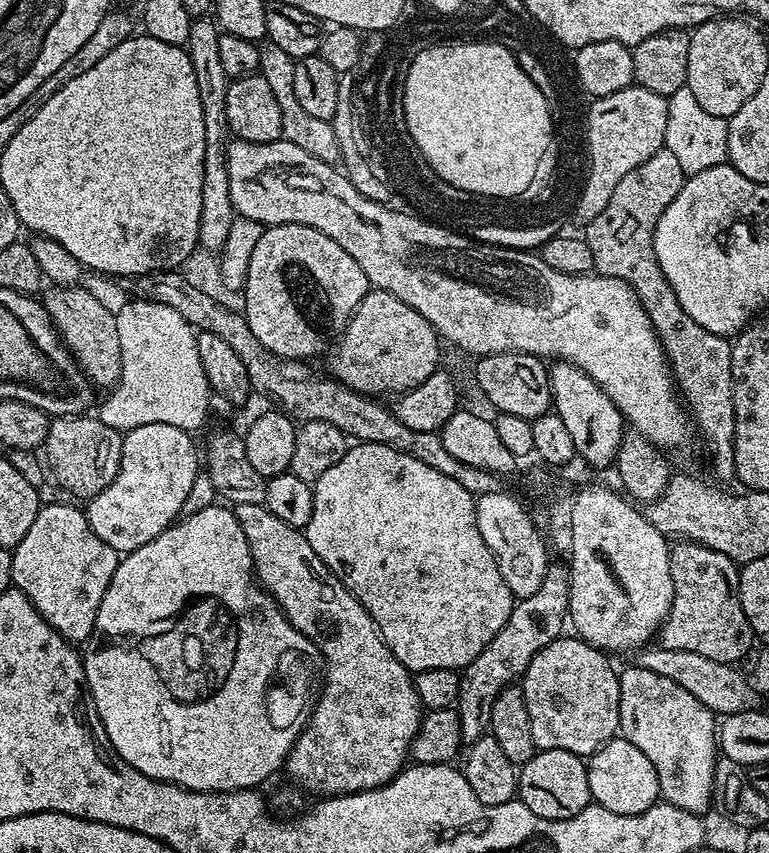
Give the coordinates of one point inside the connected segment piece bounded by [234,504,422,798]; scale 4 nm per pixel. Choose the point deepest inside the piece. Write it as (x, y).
(360, 730)

